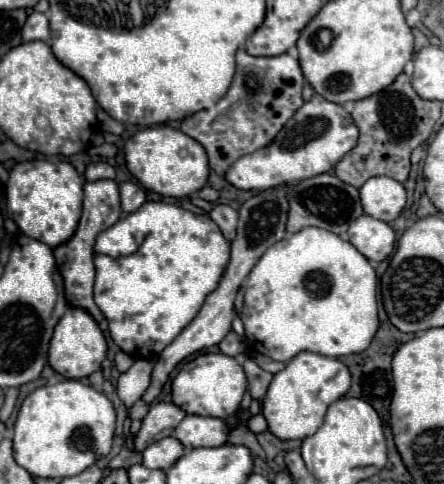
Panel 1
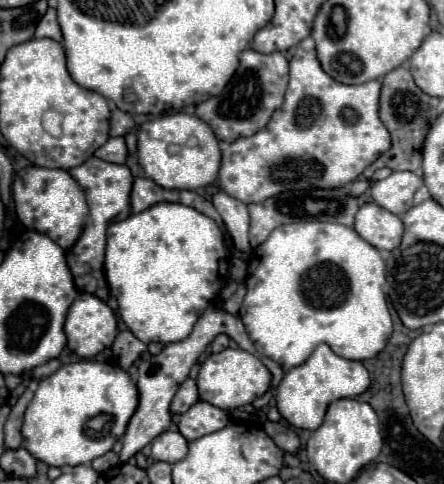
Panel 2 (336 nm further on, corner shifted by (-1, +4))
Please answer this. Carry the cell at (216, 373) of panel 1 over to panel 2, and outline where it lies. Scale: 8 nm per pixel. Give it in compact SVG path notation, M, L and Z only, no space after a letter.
M229 347L217 355L211 355L201 365L199 375L197 375L197 385L199 385L201 401L207 401L219 409L237 409L237 407L253 403L253 399L257 399L269 391L271 373L257 355L247 353L243 349Z

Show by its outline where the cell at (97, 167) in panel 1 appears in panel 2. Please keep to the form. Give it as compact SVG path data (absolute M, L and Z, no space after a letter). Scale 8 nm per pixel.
M109 137L109 141L95 151L95 155L97 155L99 159L103 159L103 161L125 163L125 159L127 159L125 139L123 139L123 137Z

